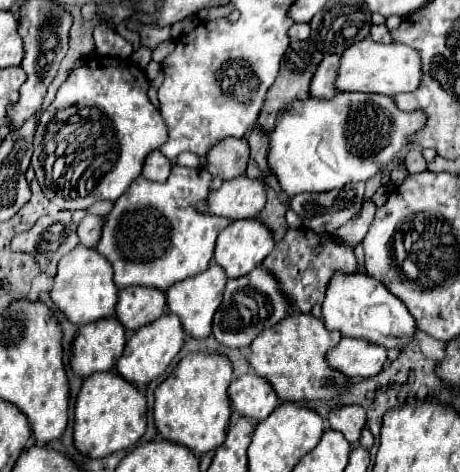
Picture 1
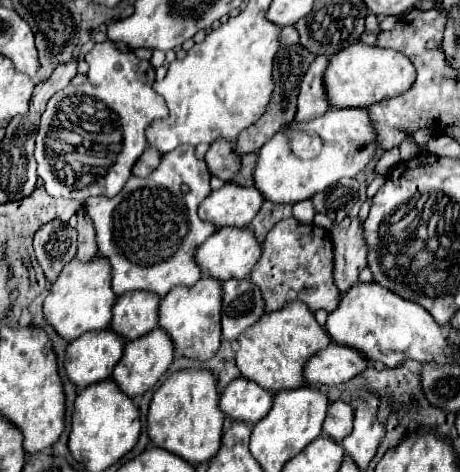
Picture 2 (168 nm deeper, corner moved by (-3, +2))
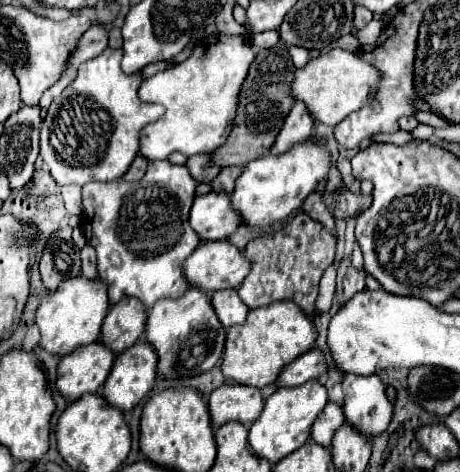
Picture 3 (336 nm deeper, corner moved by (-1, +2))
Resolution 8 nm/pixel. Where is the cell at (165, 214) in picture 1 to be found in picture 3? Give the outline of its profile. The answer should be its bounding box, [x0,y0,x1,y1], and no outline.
[81,160,199,308]

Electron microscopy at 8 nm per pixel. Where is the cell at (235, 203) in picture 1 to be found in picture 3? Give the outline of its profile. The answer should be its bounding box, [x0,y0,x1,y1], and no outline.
[189,192,241,240]

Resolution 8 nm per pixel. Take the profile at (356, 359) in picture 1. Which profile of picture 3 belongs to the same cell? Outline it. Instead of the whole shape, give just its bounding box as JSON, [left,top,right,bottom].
[275,348,329,386]

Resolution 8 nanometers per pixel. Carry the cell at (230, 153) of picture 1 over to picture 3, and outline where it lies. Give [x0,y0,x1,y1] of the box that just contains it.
[187,154,221,182]

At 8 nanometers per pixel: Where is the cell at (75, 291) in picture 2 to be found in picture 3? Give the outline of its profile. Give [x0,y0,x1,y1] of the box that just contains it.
[35,276,109,354]

